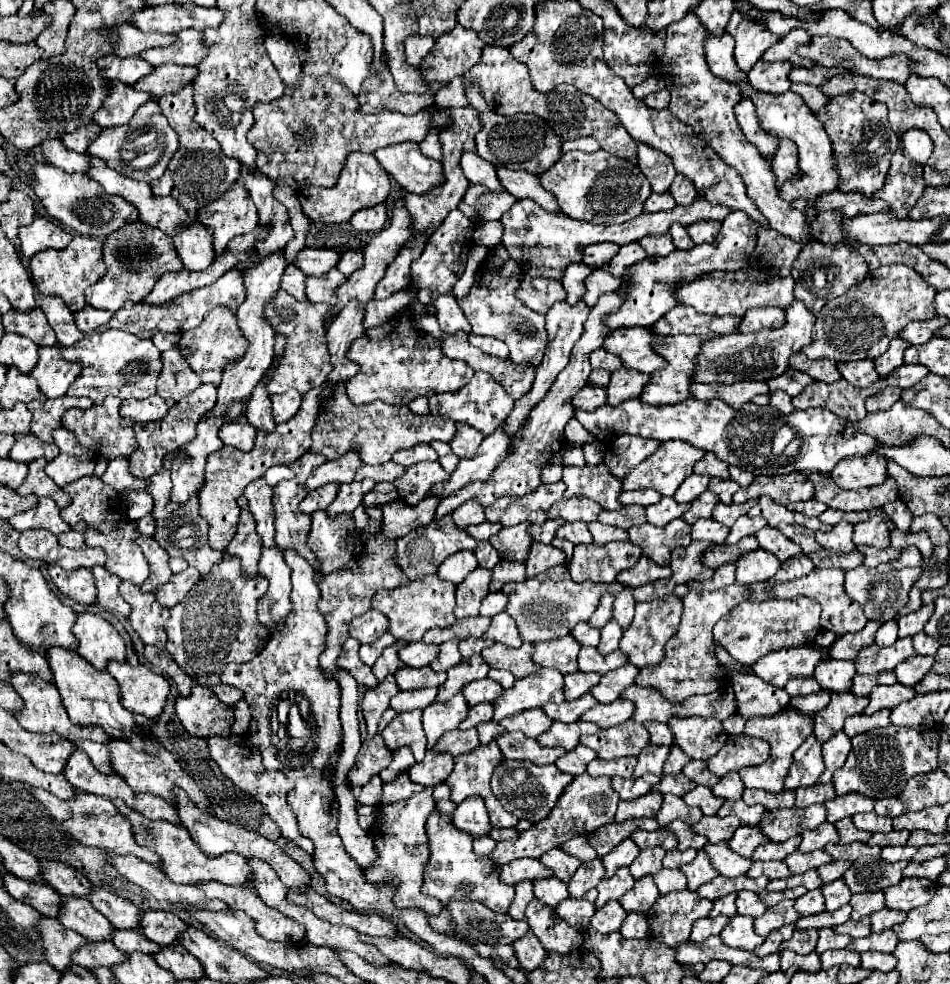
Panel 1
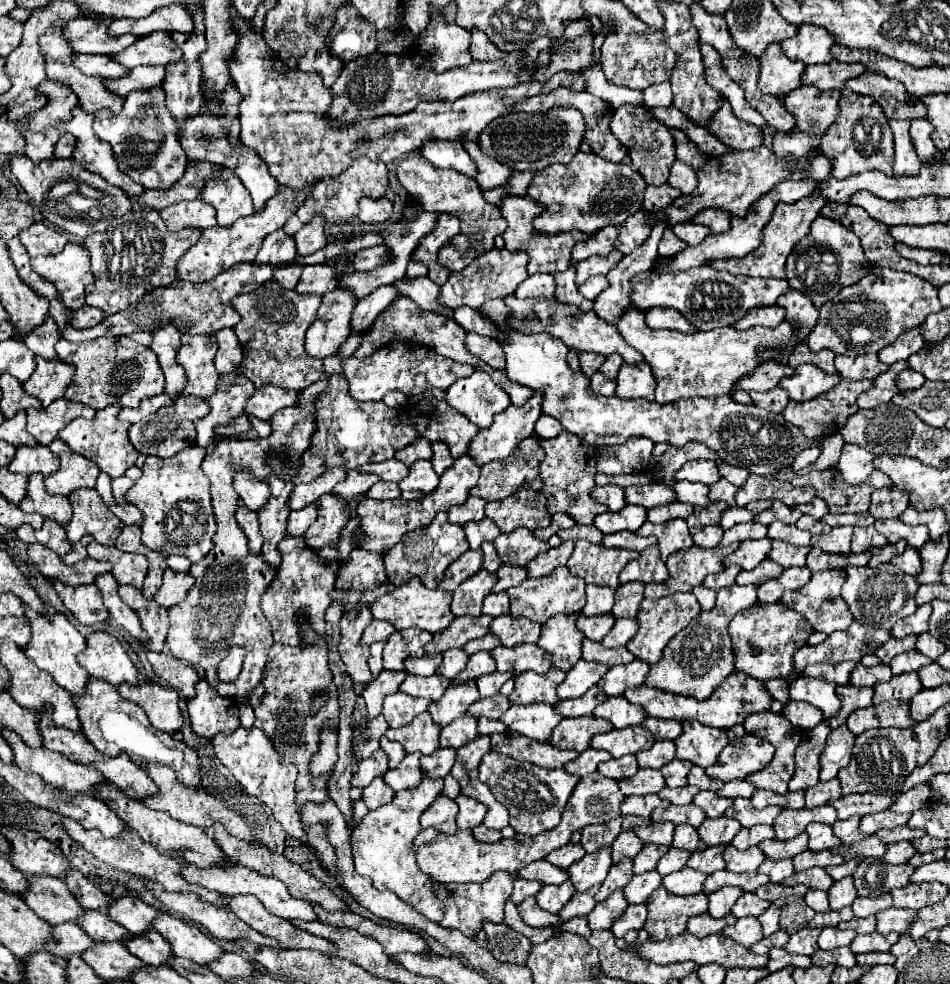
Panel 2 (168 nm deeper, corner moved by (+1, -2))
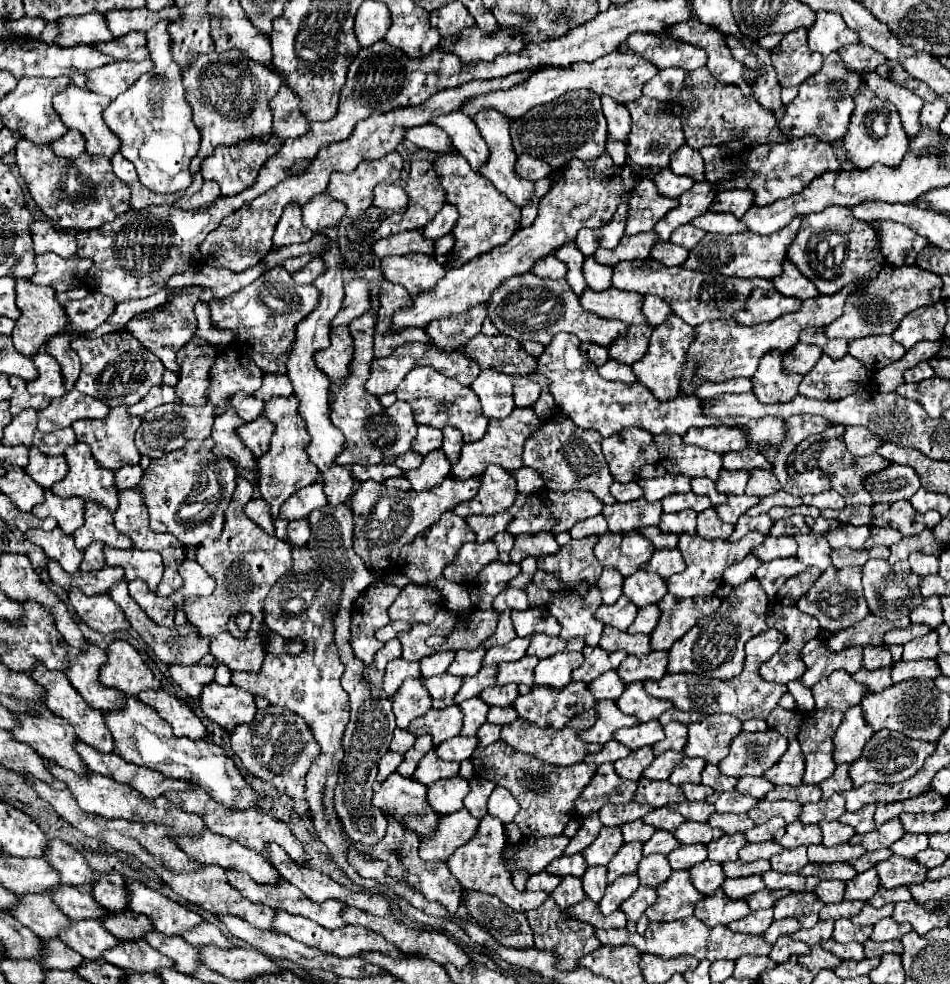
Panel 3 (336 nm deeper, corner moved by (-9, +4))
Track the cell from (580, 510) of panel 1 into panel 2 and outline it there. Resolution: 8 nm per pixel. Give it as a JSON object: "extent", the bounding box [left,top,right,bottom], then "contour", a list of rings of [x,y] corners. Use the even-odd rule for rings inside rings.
{"extent":[539,431,607,525],"contour":[[[561,431],[553,439],[539,439],[539,445],[543,449],[543,459],[539,463],[539,477],[543,481],[541,493],[547,499],[549,513],[567,513],[571,515],[579,525],[593,523],[595,515],[607,511],[601,503],[595,503],[591,499],[591,491],[595,489],[595,447],[589,443],[583,443],[577,435],[571,435],[567,431]]]}

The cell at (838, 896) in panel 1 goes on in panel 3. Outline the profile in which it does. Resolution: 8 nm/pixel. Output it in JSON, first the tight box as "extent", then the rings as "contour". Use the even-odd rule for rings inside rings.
{"extent":[845,869,879,901],"contour":[[[869,869],[861,875],[855,875],[853,879],[847,881],[847,889],[845,889],[845,899],[853,901],[853,899],[861,899],[867,901],[867,897],[873,897],[873,893],[877,893],[879,889],[879,881],[877,881],[877,871]]]}

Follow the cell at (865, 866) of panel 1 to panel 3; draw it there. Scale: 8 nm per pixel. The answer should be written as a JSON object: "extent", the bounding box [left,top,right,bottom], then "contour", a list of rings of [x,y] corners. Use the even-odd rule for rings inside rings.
{"extent":[875,855,927,889],"contour":[[[891,855],[885,861],[879,861],[875,865],[879,881],[885,889],[901,887],[901,885],[911,885],[911,883],[921,883],[925,881],[927,867],[919,865],[915,859]]]}

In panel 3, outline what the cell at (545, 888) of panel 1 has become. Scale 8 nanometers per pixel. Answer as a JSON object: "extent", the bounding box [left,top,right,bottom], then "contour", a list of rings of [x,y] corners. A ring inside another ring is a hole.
{"extent":[551,877,585,909],"contour":[[[563,877],[561,883],[557,885],[557,889],[551,893],[551,897],[555,899],[555,903],[561,909],[567,909],[569,905],[583,901],[585,893],[583,893],[583,887],[581,887],[581,879],[579,877]]]}

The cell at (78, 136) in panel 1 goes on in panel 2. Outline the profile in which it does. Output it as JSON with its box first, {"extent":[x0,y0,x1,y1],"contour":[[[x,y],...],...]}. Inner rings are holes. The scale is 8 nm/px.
{"extent":[55,135,75,159],"contour":[[[63,135],[55,143],[55,157],[59,157],[59,159],[71,159],[73,149],[75,149],[75,137],[73,135]]]}

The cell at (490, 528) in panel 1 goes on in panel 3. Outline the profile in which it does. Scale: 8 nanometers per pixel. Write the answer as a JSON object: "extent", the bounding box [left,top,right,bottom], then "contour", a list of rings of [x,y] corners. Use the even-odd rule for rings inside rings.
{"extent":[467,513,509,543],"contour":[[[497,513],[497,515],[471,515],[467,517],[469,527],[477,535],[477,543],[491,541],[495,533],[505,531],[509,525],[509,515],[507,513]]]}

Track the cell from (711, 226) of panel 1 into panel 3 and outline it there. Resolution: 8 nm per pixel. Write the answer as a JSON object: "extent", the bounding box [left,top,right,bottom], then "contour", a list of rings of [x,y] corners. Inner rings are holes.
{"extent":[709,189,753,219],"contour":[[[731,189],[725,193],[717,193],[709,211],[713,213],[733,213],[737,219],[745,215],[745,211],[753,205],[753,193],[749,189]]]}

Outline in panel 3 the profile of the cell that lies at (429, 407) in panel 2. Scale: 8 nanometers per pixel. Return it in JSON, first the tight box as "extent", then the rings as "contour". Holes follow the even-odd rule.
{"extent":[395,367,489,443],"contour":[[[429,367],[413,369],[405,377],[405,381],[401,381],[395,395],[397,395],[397,399],[407,401],[413,407],[413,415],[415,415],[417,425],[429,425],[435,429],[455,427],[463,433],[465,443],[473,443],[473,441],[481,439],[487,431],[489,419],[481,413],[481,403],[477,401],[477,395],[469,387],[437,373],[435,369],[429,369]]]}

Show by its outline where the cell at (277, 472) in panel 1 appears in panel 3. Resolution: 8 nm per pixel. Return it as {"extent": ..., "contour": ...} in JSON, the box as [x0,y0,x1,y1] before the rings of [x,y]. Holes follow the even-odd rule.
{"extent":[329,311,417,467],"contour":[[[367,311],[363,313],[361,317],[357,317],[351,325],[349,325],[349,331],[351,331],[351,337],[353,337],[353,359],[349,363],[349,375],[341,381],[341,385],[333,385],[331,393],[329,393],[329,407],[331,407],[331,423],[343,431],[345,435],[345,449],[343,453],[339,453],[335,457],[337,465],[343,465],[343,467],[351,467],[355,463],[359,465],[377,465],[377,463],[383,463],[385,459],[389,457],[397,457],[405,451],[411,449],[411,441],[417,433],[417,423],[413,421],[413,413],[411,413],[411,407],[409,403],[405,401],[395,401],[395,405],[391,407],[383,407],[379,403],[377,397],[373,397],[371,393],[365,391],[365,369],[369,369],[369,361],[373,359],[373,335],[375,335],[375,323],[377,323],[377,315],[373,311]]]}

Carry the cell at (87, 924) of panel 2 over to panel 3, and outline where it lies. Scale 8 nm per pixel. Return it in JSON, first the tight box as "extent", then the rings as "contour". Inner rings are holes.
{"extent":[53,885,111,921],"contour":[[[61,885],[57,893],[53,893],[55,905],[73,921],[83,921],[83,919],[107,919],[111,913],[101,907],[89,891],[83,889],[69,889],[69,885]]]}

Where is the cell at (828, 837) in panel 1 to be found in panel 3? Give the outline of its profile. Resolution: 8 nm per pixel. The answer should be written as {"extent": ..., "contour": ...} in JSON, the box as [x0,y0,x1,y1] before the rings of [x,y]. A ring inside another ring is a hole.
{"extent":[819,821,855,847],"contour":[[[821,821],[819,823],[821,831],[823,831],[823,845],[831,847],[831,845],[839,845],[839,843],[847,843],[855,831],[849,825],[843,825],[839,821]]]}

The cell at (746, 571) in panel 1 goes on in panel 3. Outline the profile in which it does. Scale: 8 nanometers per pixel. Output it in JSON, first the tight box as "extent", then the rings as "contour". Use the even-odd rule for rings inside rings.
{"extent":[755,557,805,601],"contour":[[[795,557],[775,559],[769,563],[761,563],[759,569],[755,571],[755,579],[761,583],[761,587],[769,595],[769,601],[773,601],[779,585],[783,585],[789,577],[803,573],[803,569],[805,565],[801,565],[801,561],[797,561]]]}

